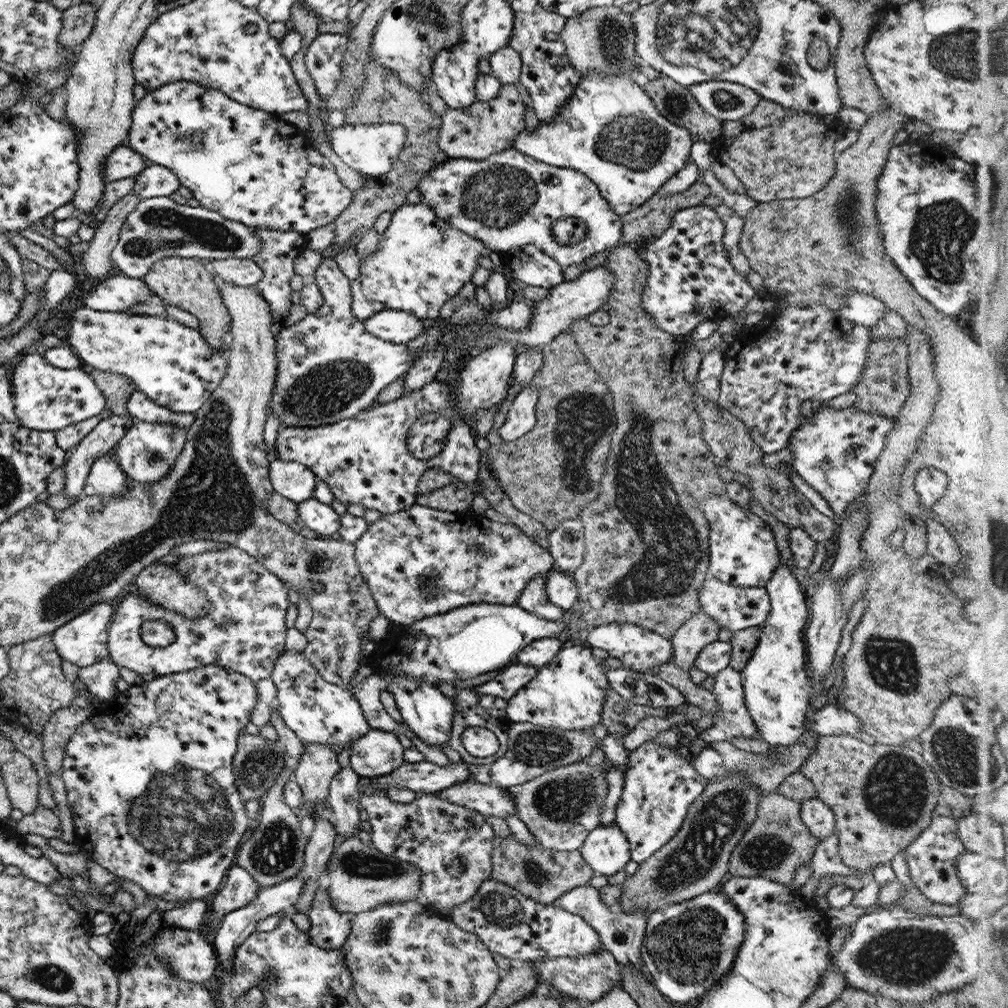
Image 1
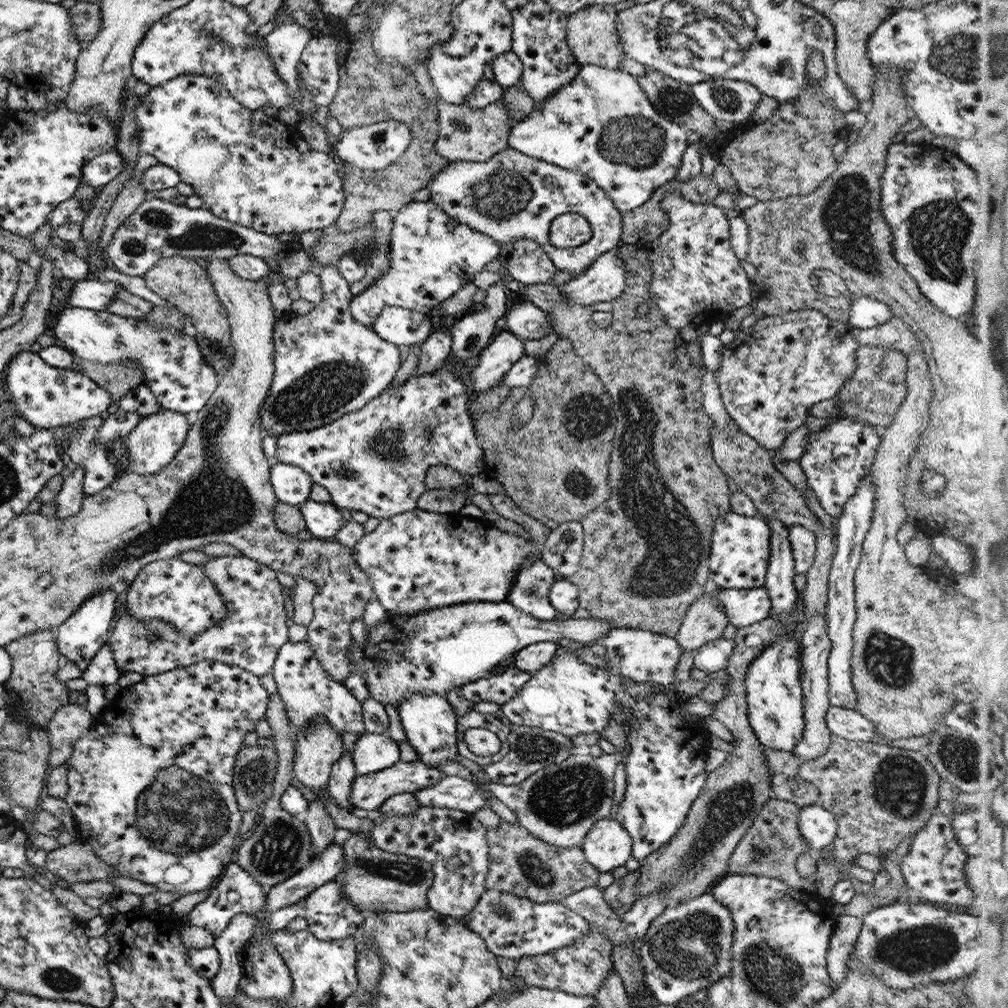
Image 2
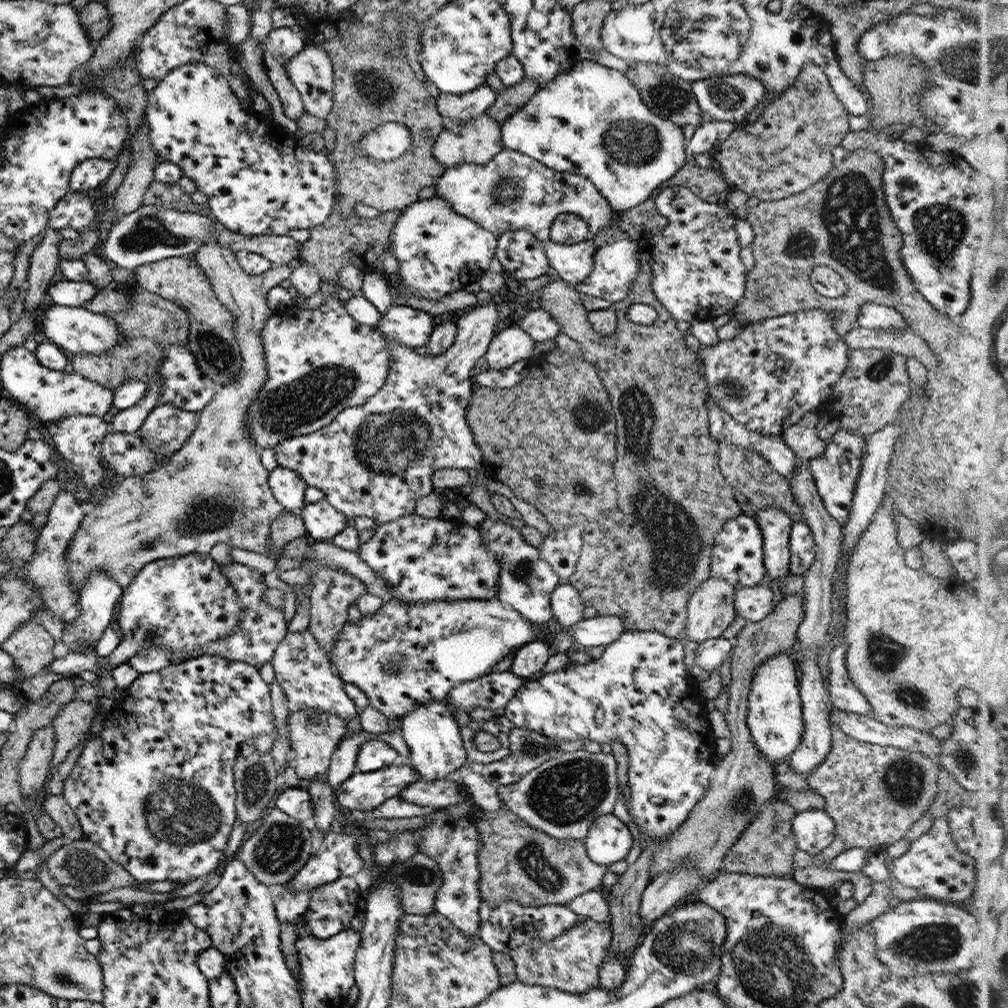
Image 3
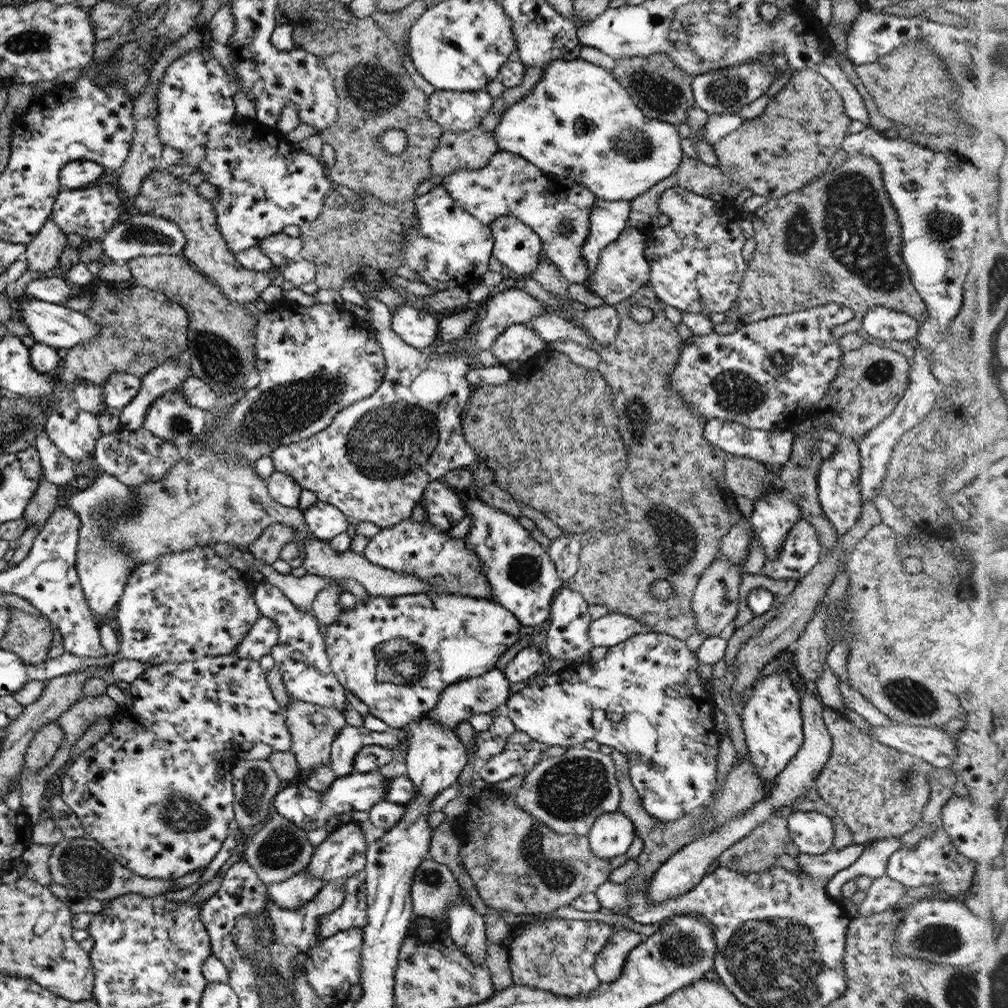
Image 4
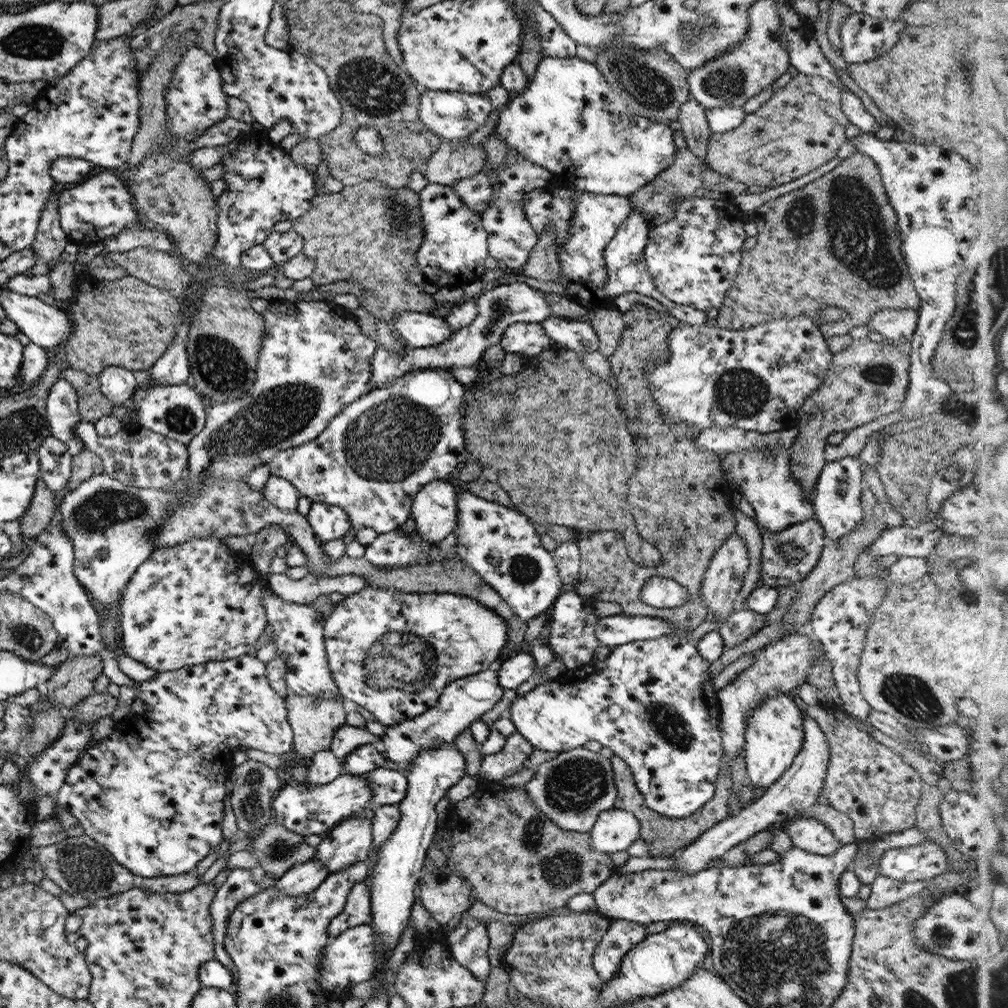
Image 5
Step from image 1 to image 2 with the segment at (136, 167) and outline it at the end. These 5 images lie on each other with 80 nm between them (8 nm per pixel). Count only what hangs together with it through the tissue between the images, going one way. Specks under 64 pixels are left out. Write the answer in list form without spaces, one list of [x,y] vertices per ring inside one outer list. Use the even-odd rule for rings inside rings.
[[[111,148],[111,151],[105,153],[94,154],[83,162],[78,185],[79,183],[88,184],[100,188],[113,180],[123,168],[125,168],[125,163],[115,148]]]

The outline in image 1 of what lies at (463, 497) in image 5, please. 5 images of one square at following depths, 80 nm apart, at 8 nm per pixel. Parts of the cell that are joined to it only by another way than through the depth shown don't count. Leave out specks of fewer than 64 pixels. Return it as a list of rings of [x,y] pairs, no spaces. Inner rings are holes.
[[[546,574],[531,578],[529,582],[525,583],[516,604],[539,618],[550,621],[560,620],[563,616],[563,610],[548,601],[544,578],[546,578]]]

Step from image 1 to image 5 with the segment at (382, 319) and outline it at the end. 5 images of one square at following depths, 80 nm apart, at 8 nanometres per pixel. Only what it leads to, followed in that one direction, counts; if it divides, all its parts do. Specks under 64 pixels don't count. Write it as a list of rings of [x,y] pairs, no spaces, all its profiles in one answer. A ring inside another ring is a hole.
[[[401,312],[394,324],[396,331],[408,342],[408,347],[425,348],[435,346],[449,340],[454,333],[451,327],[441,317],[428,313]]]

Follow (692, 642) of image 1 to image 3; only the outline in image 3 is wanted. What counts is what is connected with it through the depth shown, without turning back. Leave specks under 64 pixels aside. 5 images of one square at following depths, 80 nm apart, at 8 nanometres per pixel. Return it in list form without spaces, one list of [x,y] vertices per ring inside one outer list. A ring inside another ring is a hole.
[[[708,576],[705,582],[697,585],[686,604],[686,625],[683,630],[683,642],[697,644],[721,637],[723,630],[733,622],[734,589],[723,578]]]

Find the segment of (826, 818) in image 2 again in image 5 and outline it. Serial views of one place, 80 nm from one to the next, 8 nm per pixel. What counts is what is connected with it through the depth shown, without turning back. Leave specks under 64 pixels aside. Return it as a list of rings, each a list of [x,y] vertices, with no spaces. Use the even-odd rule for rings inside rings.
[[[797,815],[783,827],[792,842],[792,846],[819,856],[833,854],[842,846],[821,821],[812,817]]]

